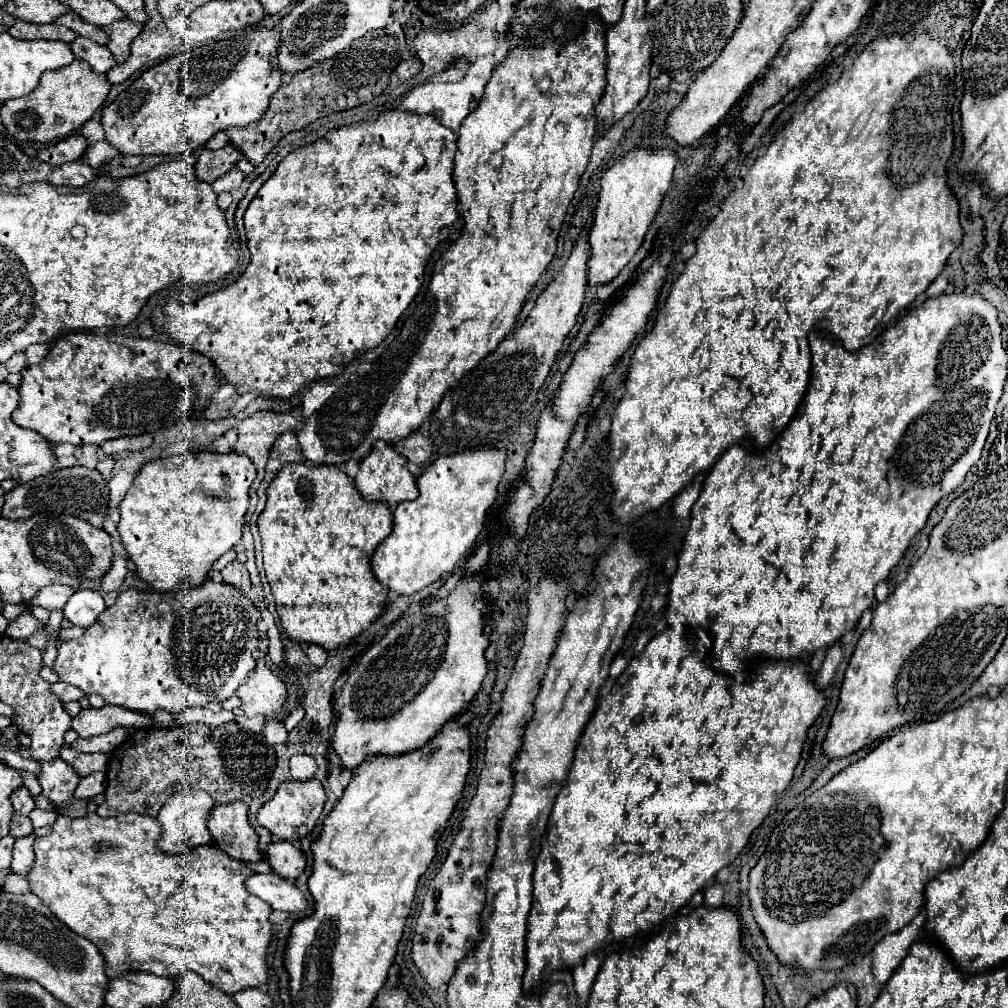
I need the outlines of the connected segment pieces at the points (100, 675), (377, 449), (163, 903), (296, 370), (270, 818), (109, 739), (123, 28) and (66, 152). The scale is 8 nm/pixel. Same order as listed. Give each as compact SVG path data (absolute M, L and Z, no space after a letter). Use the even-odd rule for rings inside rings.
M211 577L203 585L187 591L157 593L131 587L119 593L115 605L107 607L97 617L95 625L87 627L79 639L59 643L59 655L53 669L59 673L61 681L77 685L87 695L99 693L105 703L133 711L153 713L165 709L169 713L179 713L189 707L205 707L209 701L229 699L241 681L255 669L261 641L257 629L259 621L261 613L245 593Z
M375 441L373 443L371 453L367 457L363 457L363 461L359 463L355 485L357 485L359 493L367 501L385 501L391 507L395 507L401 501L415 499L419 495L417 493L417 485L415 485L415 477L409 473L407 457L399 455L395 451L395 447L391 443L387 443L387 441Z
M89 813L79 819L59 815L51 833L35 839L35 861L25 879L31 893L35 893L59 921L101 951L107 977L119 977L121 971L133 969L163 977L195 971L227 995L235 995L243 987L267 983L265 953L271 937L271 907L245 889L243 881L253 871L213 843L195 847L185 855L163 853L155 845L159 835L161 827L157 819L139 813L117 817Z
M387 109L383 111L375 121L359 121L353 125L337 127L329 131L325 137L293 149L279 165L277 171L263 183L255 199L249 203L245 211L245 233L249 239L249 251L251 251L251 263L247 271L241 275L241 279L213 295L207 295L199 301L171 300L165 305L165 317L167 325L165 331L177 341L179 345L199 351L207 355L223 377L237 385L237 393L249 393L251 389L261 391L267 397L279 397L287 399L295 391L299 391L303 385L323 379L323 377L335 377L339 375L345 365L349 365L353 359L361 357L365 351L377 347L397 325L399 317L407 311L415 295L419 293L423 279L425 279L425 265L437 245L441 245L445 239L449 239L453 233L459 233L463 229L463 219L457 211L457 195L453 185L453 155L457 151L457 135L441 125L441 121L435 115L415 115L409 111L397 111Z
M315 777L307 779L307 781L283 781L283 783L279 783L273 799L269 799L267 803L261 805L261 809L257 813L257 821L267 831L271 831L271 835L275 839L299 841L313 831L313 827L321 815L325 799L327 797L325 797L323 785Z
M115 727L105 735L99 735L91 738L78 737L71 746L83 753L111 753L115 747L119 747L127 737L125 727Z
M119 19L119 21L103 27L103 31L109 37L107 49L113 53L113 57L115 57L117 63L123 63L127 59L129 45L141 33L141 27L143 27L141 23L129 21L129 19Z
M75 133L75 135L69 135L67 139L61 139L59 143L39 149L39 159L45 163L51 163L51 165L63 165L63 163L81 159L85 155L85 151L89 149L89 145L91 143L83 135Z

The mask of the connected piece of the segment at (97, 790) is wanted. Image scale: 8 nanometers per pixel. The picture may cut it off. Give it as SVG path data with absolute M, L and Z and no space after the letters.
M104 772L93 773L81 779L75 790L75 797L91 799L95 795L103 793L106 787L106 774Z

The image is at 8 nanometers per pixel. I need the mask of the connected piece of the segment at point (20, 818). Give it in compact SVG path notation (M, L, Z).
M13 813L11 817L11 835L13 837L25 837L25 835L31 835L33 833L33 825L29 821L29 817L21 815L21 813Z

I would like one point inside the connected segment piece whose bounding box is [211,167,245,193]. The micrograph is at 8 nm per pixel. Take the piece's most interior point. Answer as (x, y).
(233, 178)

